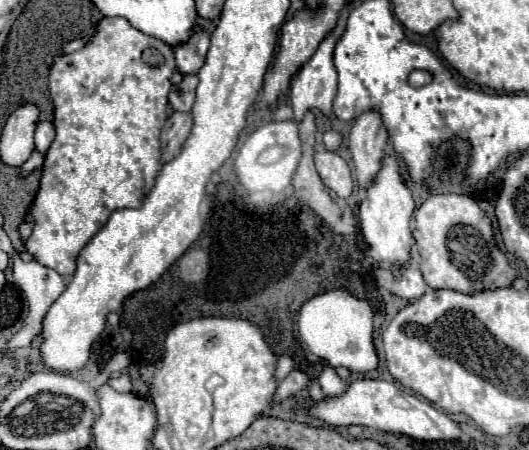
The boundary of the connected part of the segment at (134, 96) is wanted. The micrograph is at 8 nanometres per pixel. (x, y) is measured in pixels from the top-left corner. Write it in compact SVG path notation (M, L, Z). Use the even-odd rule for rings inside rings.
M104 18L100 24L98 24L98 32L94 34L92 42L88 46L84 46L82 50L78 52L72 52L72 54L64 54L64 56L58 56L52 64L52 70L50 70L50 96L54 100L54 128L56 128L56 138L44 158L44 172L42 172L42 182L40 182L40 190L34 198L34 208L32 208L32 218L34 218L34 230L32 230L32 236L28 238L26 242L26 248L28 252L34 256L34 260L38 260L40 264L56 270L60 276L72 276L74 270L76 270L76 256L78 252L82 250L82 246L92 238L92 234L96 234L96 230L100 230L100 226L104 226L104 222L108 222L110 214L120 210L120 208L140 208L140 202L144 202L144 197L147 189L144 189L144 184L155 184L156 177L160 172L160 166L162 160L160 160L160 128L162 124L166 122L168 114L166 114L166 104L168 104L168 90L170 90L170 76L174 72L176 64L174 64L174 52L170 46L166 46L164 42L136 30L126 18ZM148 46L154 46L160 50L160 54L164 56L164 64L162 66L148 66L144 60L142 60L142 50L148 48Z

